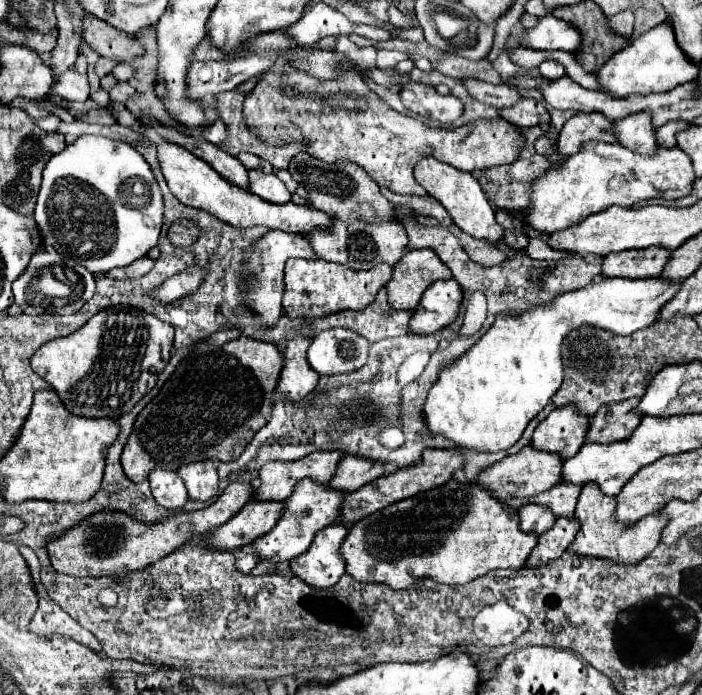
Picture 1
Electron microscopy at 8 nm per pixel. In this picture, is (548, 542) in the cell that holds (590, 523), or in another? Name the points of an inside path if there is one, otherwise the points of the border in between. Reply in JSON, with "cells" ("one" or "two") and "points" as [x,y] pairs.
{"cells":"two","points":[[568,550],[569,545],[573,543],[580,529],[578,519],[574,518]]}

